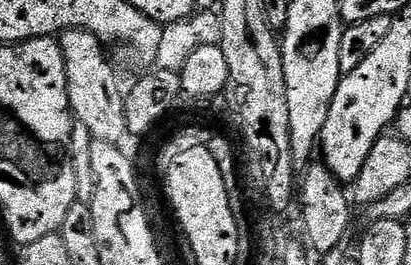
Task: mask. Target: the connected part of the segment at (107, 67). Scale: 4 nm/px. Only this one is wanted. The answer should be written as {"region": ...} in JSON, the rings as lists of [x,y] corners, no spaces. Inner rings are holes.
{"region":[[[84,28],[66,29],[58,37],[65,58],[67,93],[72,117],[79,120],[92,133],[92,137],[119,144],[127,132],[124,106],[124,89],[119,89],[119,76],[113,65],[107,61],[104,41]]]}

